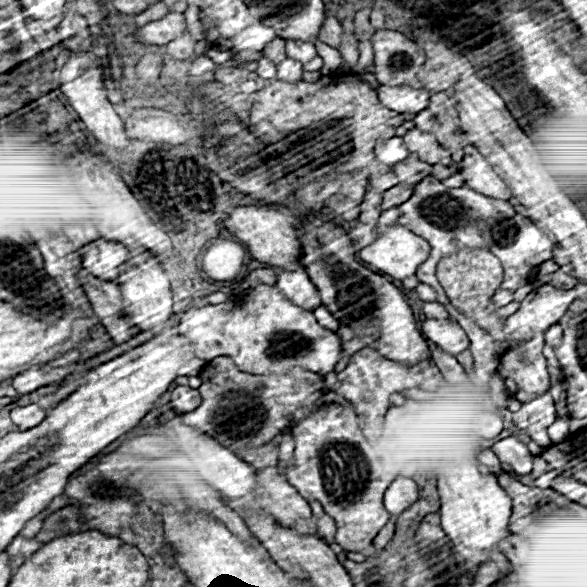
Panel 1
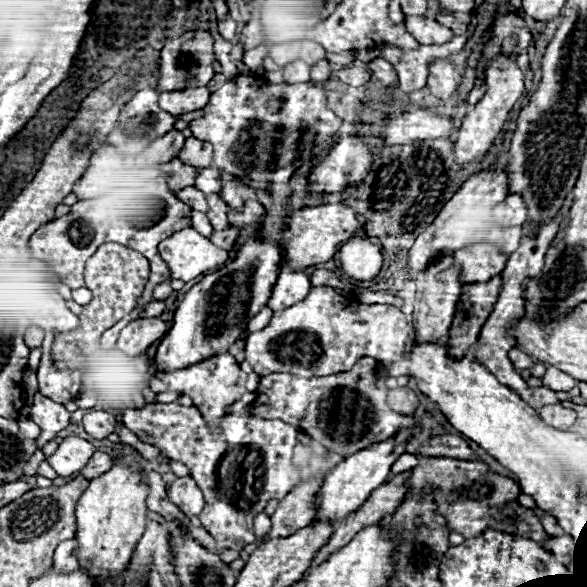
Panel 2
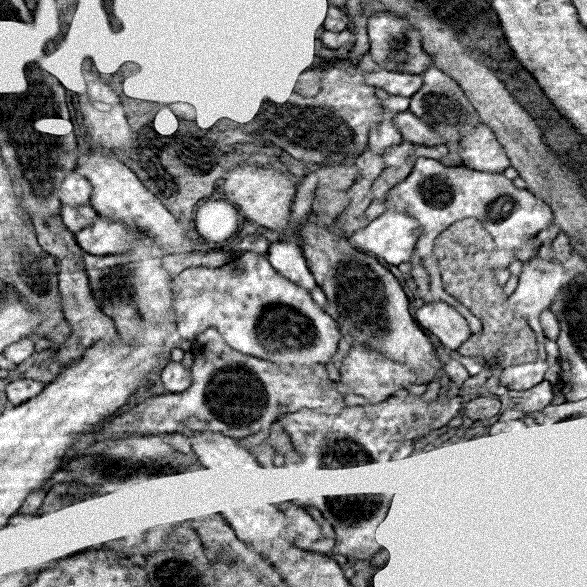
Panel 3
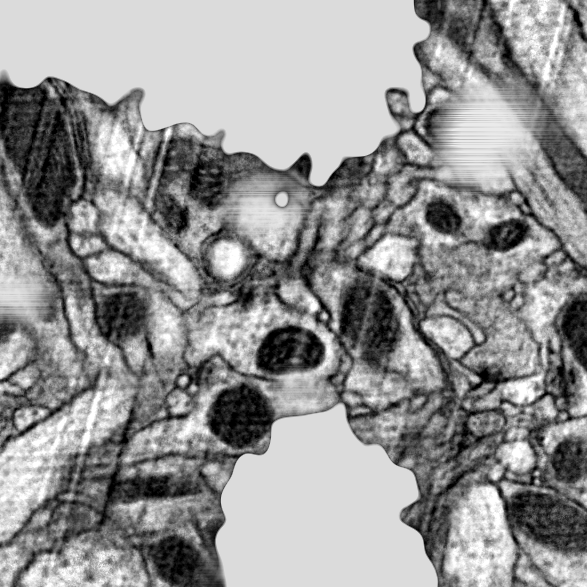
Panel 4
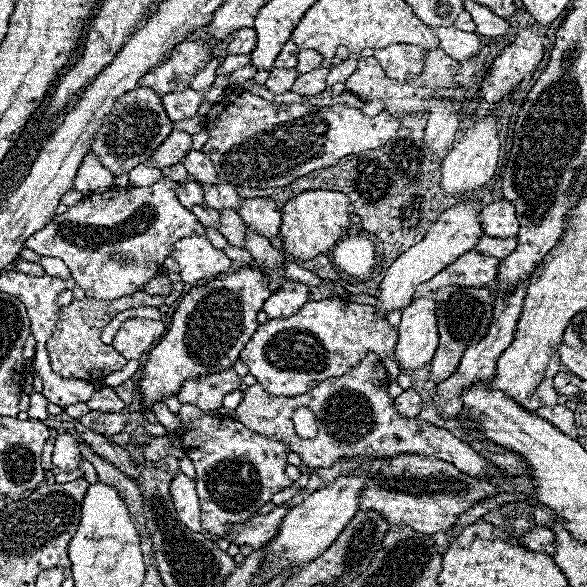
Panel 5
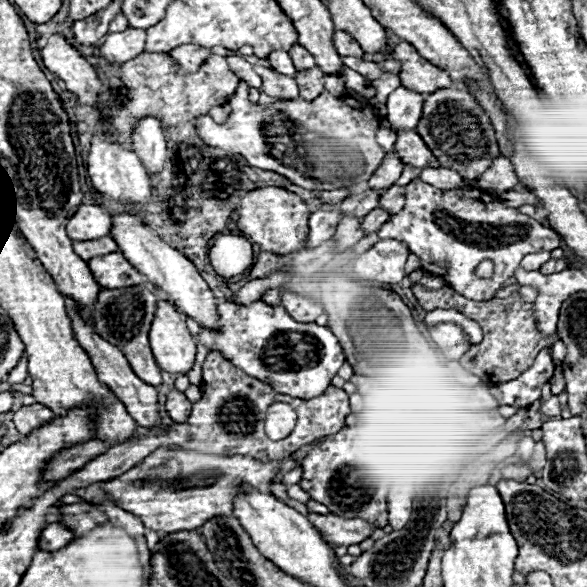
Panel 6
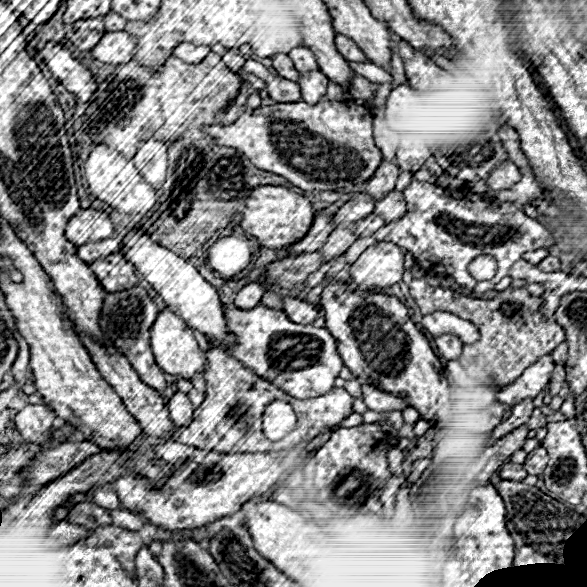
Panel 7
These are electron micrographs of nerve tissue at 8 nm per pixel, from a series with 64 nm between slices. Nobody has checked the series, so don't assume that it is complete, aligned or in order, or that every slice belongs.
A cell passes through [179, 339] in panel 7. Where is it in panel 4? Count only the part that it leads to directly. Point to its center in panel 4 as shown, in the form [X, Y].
[166, 327]

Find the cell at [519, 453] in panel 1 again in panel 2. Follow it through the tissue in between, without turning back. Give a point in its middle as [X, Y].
[72, 454]

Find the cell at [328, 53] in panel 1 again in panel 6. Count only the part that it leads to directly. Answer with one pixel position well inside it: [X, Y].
[371, 72]

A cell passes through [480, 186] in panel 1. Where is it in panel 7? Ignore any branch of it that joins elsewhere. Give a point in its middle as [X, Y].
[506, 176]

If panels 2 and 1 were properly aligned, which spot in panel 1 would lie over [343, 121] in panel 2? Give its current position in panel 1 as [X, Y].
[243, 121]

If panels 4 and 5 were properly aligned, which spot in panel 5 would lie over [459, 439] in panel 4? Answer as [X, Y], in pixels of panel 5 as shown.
[127, 439]

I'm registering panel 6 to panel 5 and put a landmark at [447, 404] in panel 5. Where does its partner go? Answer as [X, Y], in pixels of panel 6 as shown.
[139, 404]

